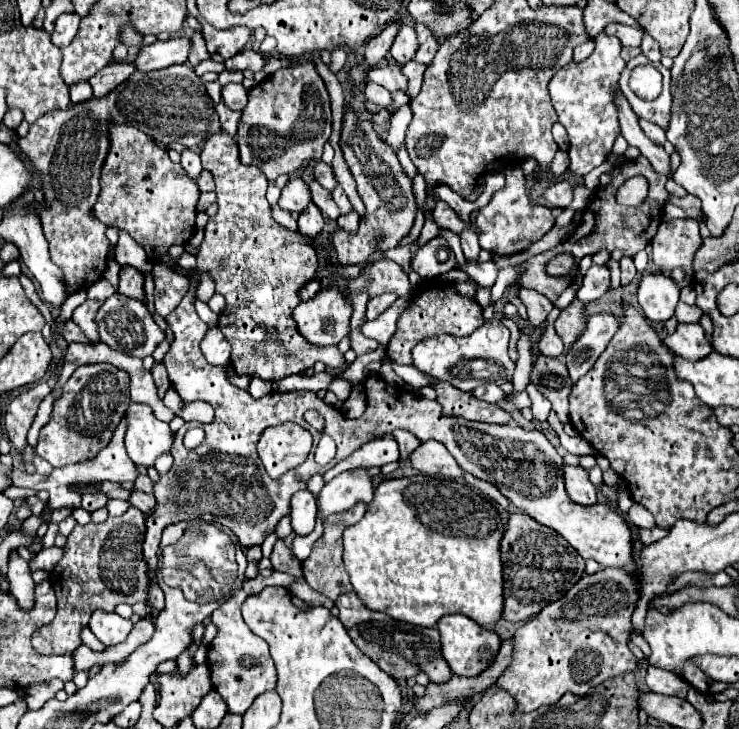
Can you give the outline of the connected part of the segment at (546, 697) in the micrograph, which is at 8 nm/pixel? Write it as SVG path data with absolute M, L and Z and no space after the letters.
M606 567L594 575L582 575L582 579L558 601L546 605L536 617L518 627L514 639L514 661L510 669L496 681L500 689L510 693L516 701L520 713L530 713L540 705L554 705L564 693L586 695L590 689L602 685L606 679L630 673L638 669L640 661L628 649L628 633L632 629L630 615L634 611L638 593L634 593L634 581L630 581L630 571Z

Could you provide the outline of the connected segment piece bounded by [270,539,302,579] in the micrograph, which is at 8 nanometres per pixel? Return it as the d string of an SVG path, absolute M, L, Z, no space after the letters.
M278 539L278 541L276 541L276 545L274 545L274 549L272 549L272 555L270 555L270 561L272 561L272 567L274 567L276 571L290 573L290 575L294 575L294 577L298 577L298 579L302 577L302 567L300 567L300 563L292 561L292 553L290 553L290 549L286 547L284 539Z

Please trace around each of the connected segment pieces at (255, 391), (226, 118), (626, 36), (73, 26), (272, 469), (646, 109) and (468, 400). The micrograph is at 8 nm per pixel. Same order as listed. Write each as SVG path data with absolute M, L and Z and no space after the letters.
M252 377L252 383L250 383L250 389L248 389L252 395L256 397L264 397L268 395L270 391L274 391L274 383L272 381L262 381L258 377Z
M218 103L216 111L218 111L218 117L222 121L222 129L234 137L236 131L238 131L238 121L240 121L242 113L240 111L230 111L224 103Z
M608 23L606 25L606 33L612 33L620 39L622 45L628 45L628 47L638 47L640 41L642 41L642 31L636 29L636 27L626 27L622 23Z
M62 13L56 21L56 27L52 31L52 43L56 47L66 47L70 45L70 41L74 39L74 35L78 33L78 23L80 23L80 15L78 13Z
M292 421L264 429L258 439L258 455L272 479L278 479L286 471L302 465L310 449L310 431Z
M638 55L638 57L630 59L630 61L626 63L626 69L622 71L620 89L622 89L624 97L628 99L632 111L634 111L640 119L646 119L646 121L656 123L656 125L660 125L660 127L666 129L666 125L668 125L668 121L670 121L670 103L672 103L672 95L670 95L670 71L668 71L662 63L650 63L650 65L654 65L654 67L664 75L662 93L660 93L660 97L656 97L654 101L644 101L644 99L636 97L634 91L630 89L630 85L628 85L628 79L630 79L632 69L638 67L638 65L648 65L648 63L650 63L650 61L648 61L644 55Z
M428 377L432 381L432 387L436 391L436 401L442 405L442 413L446 417L456 415L472 421L486 421L486 423L510 423L510 415L492 403L486 403L482 399L476 399L472 393L464 393L450 385L448 381L440 381L434 377Z

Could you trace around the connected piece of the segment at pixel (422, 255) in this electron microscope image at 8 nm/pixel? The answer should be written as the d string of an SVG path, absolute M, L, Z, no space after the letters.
M436 237L432 241L428 241L412 259L412 269L422 277L422 279L432 279L432 277L438 277L446 271L450 271L454 265L448 265L448 263L442 263L438 259L438 249L440 247L446 247L448 243L442 239L442 237Z

